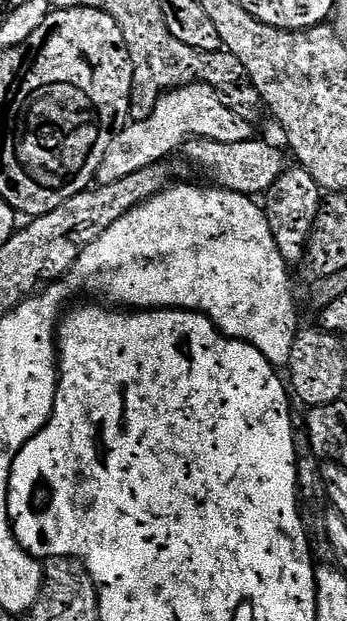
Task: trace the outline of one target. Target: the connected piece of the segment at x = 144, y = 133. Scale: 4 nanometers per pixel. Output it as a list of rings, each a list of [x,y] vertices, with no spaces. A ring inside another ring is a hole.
[[[190,84],[176,87],[162,96],[150,118],[127,123],[108,146],[104,162],[96,177],[98,184],[120,182],[144,166],[163,163],[174,151],[181,149],[191,138],[205,138],[220,142],[244,142],[255,135],[254,128],[242,116],[237,116],[213,87],[207,84]]]

